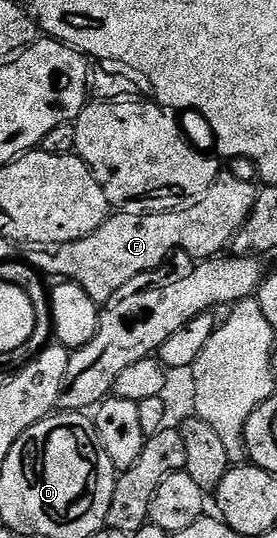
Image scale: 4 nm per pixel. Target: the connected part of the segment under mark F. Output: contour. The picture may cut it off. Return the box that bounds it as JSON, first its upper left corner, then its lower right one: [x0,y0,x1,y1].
[30,173,258,305]

